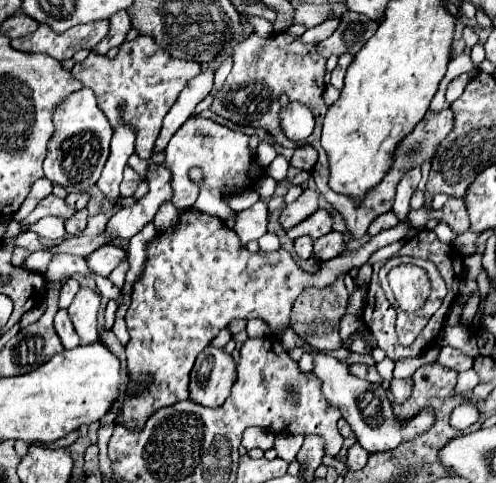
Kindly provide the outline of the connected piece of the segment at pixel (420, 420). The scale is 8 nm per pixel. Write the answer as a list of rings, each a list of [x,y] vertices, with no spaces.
[[[314,353],[312,357],[316,361],[314,373],[322,381],[322,393],[326,395],[328,403],[342,413],[342,417],[352,427],[352,431],[356,435],[356,441],[368,453],[392,451],[402,441],[412,441],[412,437],[418,437],[418,435],[426,433],[434,425],[434,411],[428,409],[428,407],[422,409],[420,413],[416,413],[416,417],[410,417],[406,421],[398,421],[394,417],[390,399],[386,397],[386,391],[384,391],[384,387],[380,383],[370,383],[370,381],[364,381],[364,379],[358,379],[358,377],[350,375],[348,365],[344,365],[342,361],[338,361],[338,359],[330,357],[330,355]]]

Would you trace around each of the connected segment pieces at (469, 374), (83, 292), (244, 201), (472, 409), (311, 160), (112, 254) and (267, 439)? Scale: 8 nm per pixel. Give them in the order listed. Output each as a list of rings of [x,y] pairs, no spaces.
[[[470,369],[470,371],[464,371],[464,373],[458,373],[458,383],[456,383],[456,391],[470,391],[470,389],[474,389],[476,385],[480,383],[480,379],[478,379],[478,373],[474,371],[474,369]]]
[[[80,287],[72,305],[68,307],[68,315],[82,343],[94,343],[98,337],[96,329],[98,307],[100,307],[100,295],[88,287]]]
[[[250,189],[250,193],[234,193],[234,197],[224,197],[224,201],[228,203],[228,207],[230,207],[232,211],[236,211],[236,213],[248,209],[248,207],[254,205],[258,199],[260,199],[260,195],[258,195],[254,189]]]
[[[462,403],[462,405],[458,405],[458,407],[452,411],[452,415],[450,415],[450,425],[452,425],[454,429],[458,429],[458,431],[464,431],[464,429],[468,429],[470,425],[474,425],[478,419],[480,419],[478,407],[476,407],[474,403]]]
[[[312,145],[298,147],[292,155],[292,161],[290,161],[290,165],[304,169],[304,171],[310,171],[314,167],[314,163],[316,163],[316,149]]]
[[[106,245],[98,251],[94,251],[90,257],[86,257],[88,269],[100,277],[108,277],[112,273],[112,269],[124,259],[124,251],[122,247],[116,245]]]
[[[250,427],[246,429],[244,433],[244,441],[242,445],[246,449],[252,449],[252,447],[260,447],[262,451],[268,451],[274,447],[274,435],[266,429],[260,429],[260,427]]]

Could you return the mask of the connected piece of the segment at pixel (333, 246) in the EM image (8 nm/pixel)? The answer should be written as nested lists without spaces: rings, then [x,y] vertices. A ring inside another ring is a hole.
[[[330,231],[328,235],[316,239],[314,243],[314,257],[324,263],[324,261],[330,261],[334,257],[338,257],[344,249],[344,235],[342,233],[336,233],[336,231]]]

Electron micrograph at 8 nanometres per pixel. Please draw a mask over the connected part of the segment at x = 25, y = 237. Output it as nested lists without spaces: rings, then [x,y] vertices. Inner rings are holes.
[[[28,231],[28,233],[22,233],[20,237],[18,237],[18,241],[16,241],[20,247],[26,247],[28,251],[40,251],[40,249],[50,249],[48,245],[44,245],[44,243],[40,243],[40,237],[36,235],[36,233],[32,233],[32,231]]]

